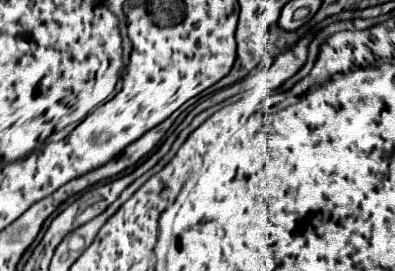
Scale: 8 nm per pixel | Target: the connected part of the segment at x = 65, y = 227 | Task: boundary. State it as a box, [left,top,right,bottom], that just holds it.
[44,151,166,255]

